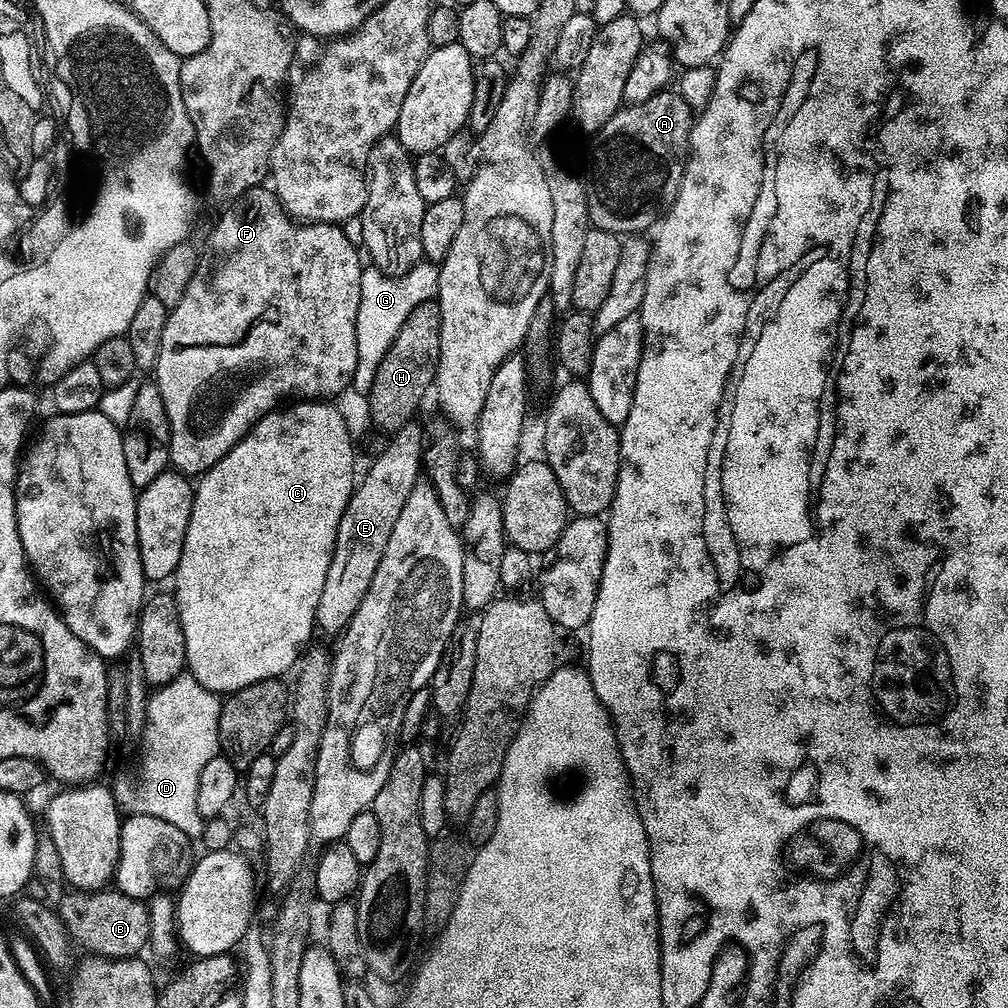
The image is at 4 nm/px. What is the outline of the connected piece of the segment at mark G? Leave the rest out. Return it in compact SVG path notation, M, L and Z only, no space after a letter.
M421 262L415 264L408 272L389 274L381 272L375 266L365 267L362 271L362 294L358 302L358 322L356 337L358 338L358 366L354 366L352 388L366 394L374 382L374 374L378 370L378 362L390 350L390 342L402 330L402 322L410 318L410 310L422 302L433 299L440 287L440 269L435 263Z

